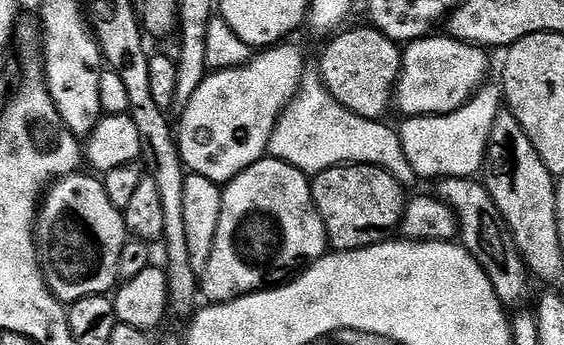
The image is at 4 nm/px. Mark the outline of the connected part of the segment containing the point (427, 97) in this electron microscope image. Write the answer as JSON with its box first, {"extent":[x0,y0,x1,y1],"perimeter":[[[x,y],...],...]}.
{"extent":[396,34,487,117],"perimeter":[[[449,34],[441,35],[423,36],[405,45],[402,75],[396,85],[396,108],[398,104],[403,117],[447,116],[449,112],[464,107],[487,79],[487,53],[481,47],[455,40]]]}

